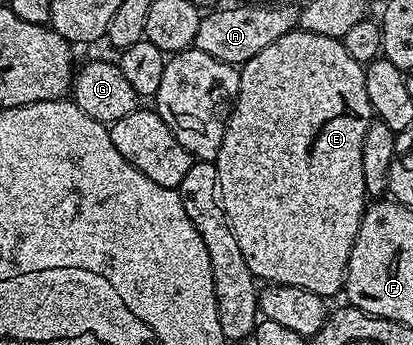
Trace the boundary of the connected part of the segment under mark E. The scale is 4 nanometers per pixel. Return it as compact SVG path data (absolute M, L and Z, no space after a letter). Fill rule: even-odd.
M296 28L281 36L281 40L273 40L269 48L261 48L261 52L253 56L253 60L243 63L239 70L239 95L235 97L235 104L231 107L231 117L227 119L225 136L221 140L221 148L214 163L217 168L219 205L223 207L233 237L241 247L241 256L245 256L245 264L249 264L249 272L253 272L260 283L305 288L325 300L331 300L338 290L340 293L344 289L349 252L353 252L361 216L369 201L365 176L361 172L361 144L365 144L365 132L372 120L369 92L365 92L364 63L353 60L353 56L345 52L343 43L338 38L317 36L313 32Z

